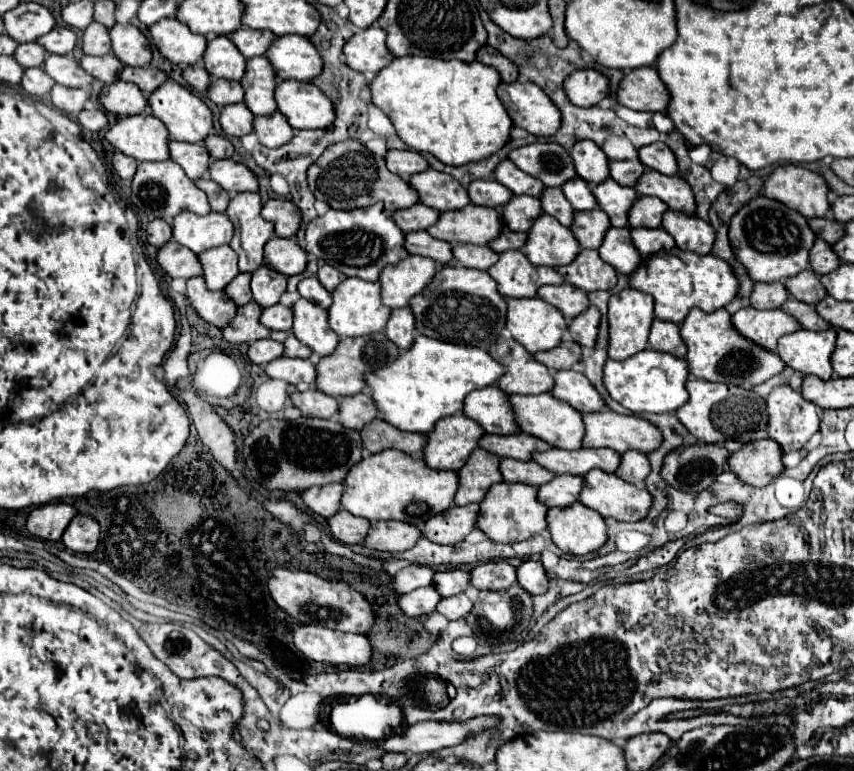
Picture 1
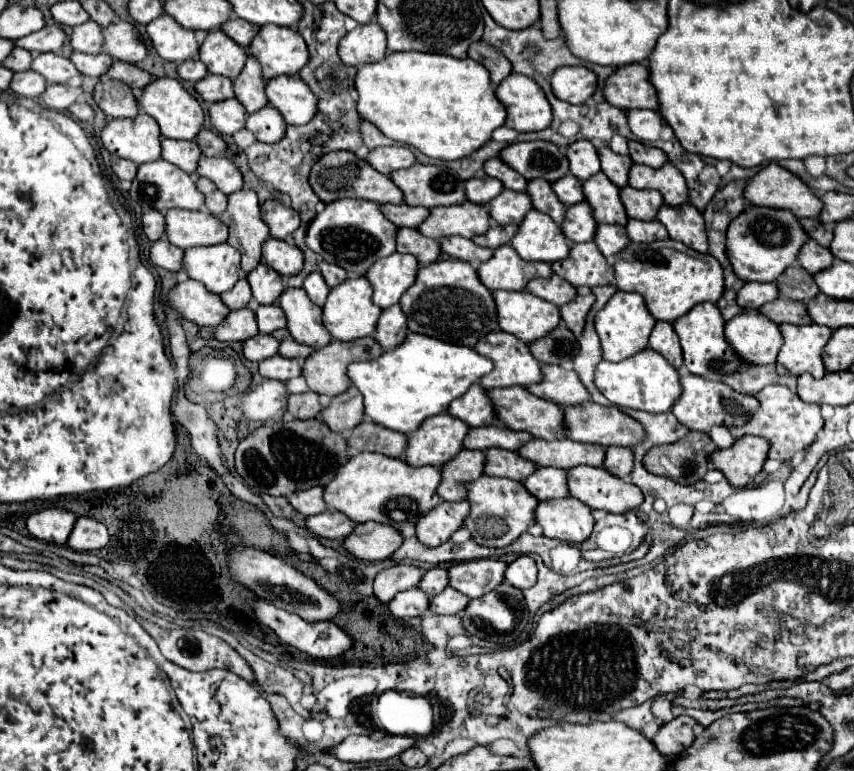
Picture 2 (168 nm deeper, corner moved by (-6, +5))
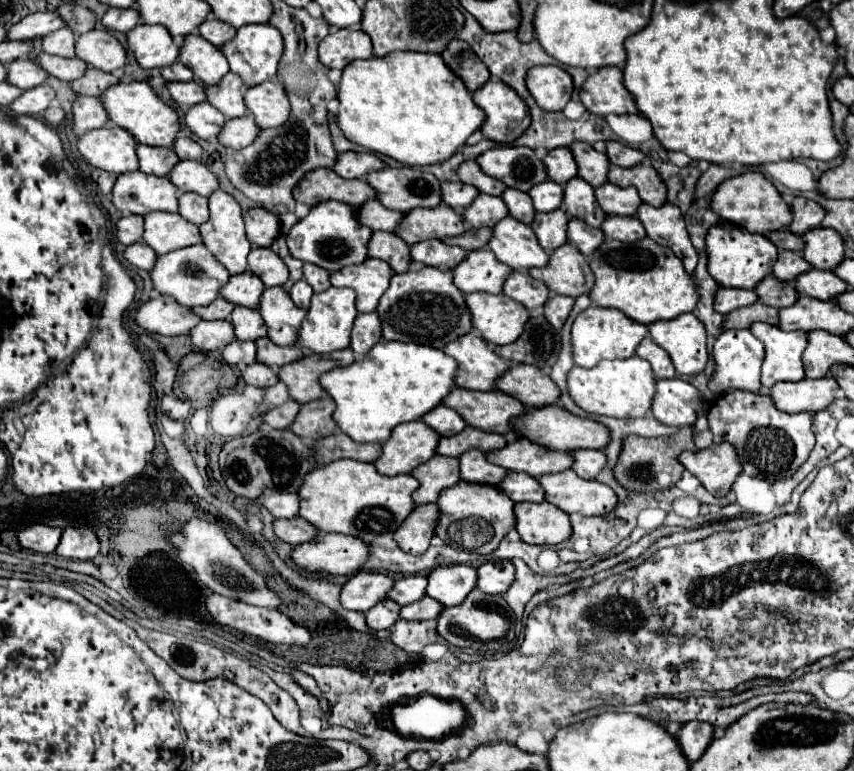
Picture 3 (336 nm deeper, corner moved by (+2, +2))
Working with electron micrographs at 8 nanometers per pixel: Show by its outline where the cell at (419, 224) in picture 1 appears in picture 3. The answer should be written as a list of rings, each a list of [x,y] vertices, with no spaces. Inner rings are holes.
[[[371,199],[359,209],[357,217],[373,231],[393,231],[403,221],[405,215],[399,211],[389,211],[387,207],[381,207],[377,199]]]

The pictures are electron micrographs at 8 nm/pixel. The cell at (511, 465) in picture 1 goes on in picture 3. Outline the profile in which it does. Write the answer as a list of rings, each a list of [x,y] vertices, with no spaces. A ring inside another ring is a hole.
[[[477,449],[463,453],[459,457],[459,463],[461,463],[461,479],[467,483],[485,483],[497,487],[501,479],[505,479],[507,475],[505,467],[497,467],[489,463],[485,459],[485,453]]]

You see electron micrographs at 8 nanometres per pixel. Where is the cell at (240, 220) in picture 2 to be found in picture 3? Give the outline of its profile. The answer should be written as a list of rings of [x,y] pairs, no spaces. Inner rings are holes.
[[[219,189],[219,191],[215,191],[209,197],[209,211],[211,211],[209,221],[199,227],[205,247],[215,255],[217,261],[221,261],[229,269],[231,275],[245,273],[247,271],[247,255],[251,251],[251,243],[249,243],[249,239],[245,235],[245,223],[243,223],[243,215],[241,215],[239,203],[235,201],[235,197],[231,197],[229,193]]]

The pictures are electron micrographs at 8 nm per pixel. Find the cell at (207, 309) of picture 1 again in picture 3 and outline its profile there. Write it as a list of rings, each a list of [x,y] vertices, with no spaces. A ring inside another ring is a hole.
[[[159,295],[149,299],[137,311],[137,323],[149,333],[185,335],[199,323],[199,319],[193,315],[193,309],[181,307],[181,303],[169,299],[169,295]]]

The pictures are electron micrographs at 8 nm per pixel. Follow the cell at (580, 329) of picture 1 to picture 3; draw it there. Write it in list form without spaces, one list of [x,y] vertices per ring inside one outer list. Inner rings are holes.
[[[551,295],[549,301],[545,303],[545,317],[549,319],[549,323],[561,331],[565,319],[569,317],[571,309],[575,305],[575,299],[573,297],[565,297],[565,295]]]

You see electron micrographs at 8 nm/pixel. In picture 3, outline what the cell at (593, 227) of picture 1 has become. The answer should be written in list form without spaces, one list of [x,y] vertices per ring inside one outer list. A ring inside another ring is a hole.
[[[557,209],[551,213],[537,213],[531,227],[539,239],[539,245],[545,247],[547,253],[553,253],[567,241],[567,223],[569,215],[563,209]]]

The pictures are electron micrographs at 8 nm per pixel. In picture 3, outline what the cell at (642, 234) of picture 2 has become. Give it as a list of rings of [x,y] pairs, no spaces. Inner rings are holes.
[[[607,215],[605,223],[601,225],[603,233],[607,239],[617,239],[617,241],[637,241],[645,239],[645,227],[637,217],[619,217],[619,215]]]

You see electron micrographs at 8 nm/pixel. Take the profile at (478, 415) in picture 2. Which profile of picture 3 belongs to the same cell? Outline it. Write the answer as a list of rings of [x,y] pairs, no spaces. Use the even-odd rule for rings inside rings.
[[[443,403],[437,405],[433,411],[425,413],[423,421],[429,427],[433,427],[437,433],[441,433],[443,437],[455,435],[467,427],[467,423],[461,419],[461,415],[457,415],[457,411],[453,411],[451,407],[445,407]]]

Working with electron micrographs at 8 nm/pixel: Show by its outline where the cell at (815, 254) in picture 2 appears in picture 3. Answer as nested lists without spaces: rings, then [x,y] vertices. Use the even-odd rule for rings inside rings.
[[[779,251],[779,257],[773,267],[773,275],[781,281],[795,281],[801,273],[809,271],[809,263],[805,263],[805,257],[801,253],[793,251]]]

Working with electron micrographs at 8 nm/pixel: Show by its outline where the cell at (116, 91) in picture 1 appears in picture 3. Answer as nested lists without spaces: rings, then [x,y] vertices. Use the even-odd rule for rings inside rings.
[[[79,95],[73,103],[73,129],[77,135],[83,135],[91,129],[101,129],[109,121],[109,113],[105,111],[99,97]]]

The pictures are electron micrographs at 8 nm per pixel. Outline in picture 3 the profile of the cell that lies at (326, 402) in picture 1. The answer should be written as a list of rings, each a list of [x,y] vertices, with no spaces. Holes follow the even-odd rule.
[[[289,399],[287,403],[283,403],[283,405],[279,405],[279,407],[271,409],[271,411],[267,411],[267,413],[263,415],[263,421],[265,421],[267,425],[275,427],[275,429],[287,429],[287,427],[293,423],[293,419],[297,417],[297,411],[299,411],[299,409],[301,409],[301,405],[299,405],[295,399]]]

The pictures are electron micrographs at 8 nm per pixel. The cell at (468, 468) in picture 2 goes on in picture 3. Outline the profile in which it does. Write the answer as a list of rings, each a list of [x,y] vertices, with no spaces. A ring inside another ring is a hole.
[[[435,455],[427,463],[413,469],[413,477],[417,477],[421,483],[419,489],[413,493],[413,499],[419,505],[435,503],[441,489],[453,487],[455,483],[461,481],[457,459],[445,455]]]

